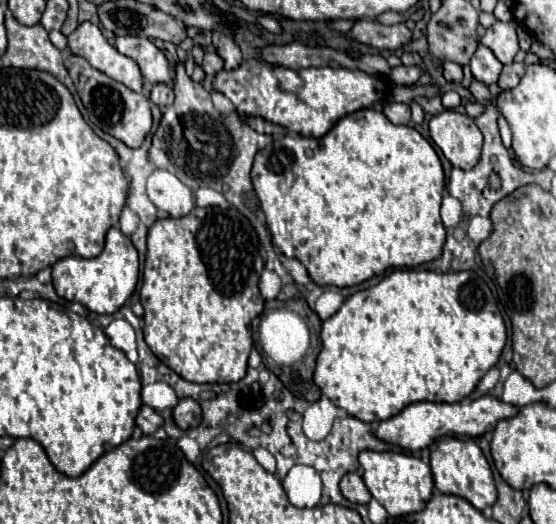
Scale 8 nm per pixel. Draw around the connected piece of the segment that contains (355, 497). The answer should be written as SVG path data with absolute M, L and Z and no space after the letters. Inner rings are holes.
M346 473L346 475L342 477L342 481L340 481L340 491L342 491L342 495L344 495L350 503L366 505L366 503L372 499L372 495L370 495L370 491L366 489L360 473Z

